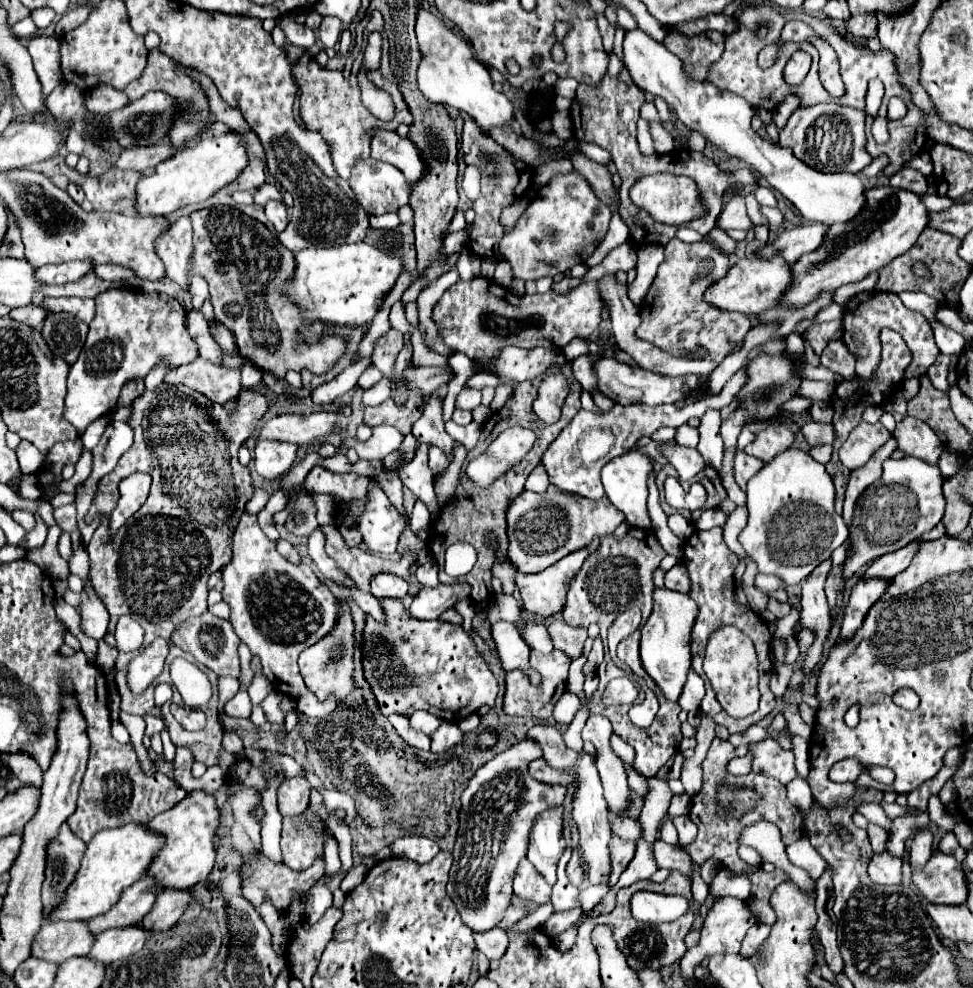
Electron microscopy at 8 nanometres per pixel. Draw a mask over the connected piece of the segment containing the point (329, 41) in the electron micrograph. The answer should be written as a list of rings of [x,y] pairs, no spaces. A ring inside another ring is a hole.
[[[323,17],[323,23],[319,27],[319,39],[325,49],[331,49],[337,45],[341,35],[341,19],[339,17]]]

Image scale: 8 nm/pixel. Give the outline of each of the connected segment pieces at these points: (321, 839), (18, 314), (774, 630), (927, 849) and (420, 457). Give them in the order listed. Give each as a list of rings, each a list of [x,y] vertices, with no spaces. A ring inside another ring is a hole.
[[[309,809],[307,815],[283,817],[281,851],[283,863],[293,871],[303,871],[313,865],[323,851],[327,831],[323,821]]]
[[[31,303],[31,305],[25,305],[25,307],[17,307],[11,311],[11,317],[15,321],[21,321],[21,323],[27,323],[31,327],[41,327],[43,325],[43,317],[47,317],[47,309],[41,305],[41,303]]]
[[[793,607],[789,615],[769,623],[768,627],[775,639],[783,639],[793,634],[793,627],[795,627],[799,619],[800,611]]]
[[[921,829],[913,835],[913,839],[911,839],[911,867],[921,869],[929,861],[931,853],[933,853],[931,841],[933,841],[933,833],[929,829]]]
[[[423,445],[411,463],[403,465],[403,469],[399,469],[399,477],[403,481],[405,487],[409,487],[415,497],[419,501],[423,501],[427,505],[427,509],[433,513],[437,509],[437,493],[435,493],[435,487],[433,487],[433,479],[435,479],[435,473],[431,473],[429,465],[427,465],[427,451],[429,451],[429,445]]]

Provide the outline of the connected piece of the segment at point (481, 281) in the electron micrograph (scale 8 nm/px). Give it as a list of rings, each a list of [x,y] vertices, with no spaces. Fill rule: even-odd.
[[[475,277],[471,281],[451,285],[443,297],[437,301],[431,315],[439,339],[453,349],[453,353],[465,353],[469,359],[479,361],[487,371],[493,371],[493,361],[499,357],[499,351],[507,345],[517,345],[525,349],[547,347],[563,349],[571,339],[589,339],[599,331],[601,323],[601,297],[597,281],[581,283],[569,295],[557,295],[547,291],[543,295],[525,295],[517,297],[505,287],[495,285],[493,279]]]

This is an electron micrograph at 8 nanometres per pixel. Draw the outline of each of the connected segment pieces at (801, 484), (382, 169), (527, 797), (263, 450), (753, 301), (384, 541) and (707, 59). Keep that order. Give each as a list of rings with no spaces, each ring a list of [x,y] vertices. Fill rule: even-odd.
[[[787,449],[747,483],[749,521],[739,535],[739,543],[755,559],[759,573],[781,577],[787,585],[797,585],[811,575],[811,571],[831,557],[841,547],[849,529],[833,507],[835,487],[825,471],[825,465],[801,449]],[[809,561],[809,563],[799,563]]]
[[[371,157],[359,159],[351,169],[349,183],[369,215],[395,213],[409,203],[409,181],[389,163]]]
[[[523,739],[485,763],[461,795],[461,825],[447,891],[465,925],[477,933],[495,929],[503,917],[503,909],[511,905],[515,869],[527,855],[535,817],[551,807],[559,807],[565,799],[565,787],[539,783],[527,773],[527,765],[541,755],[539,743]]]
[[[259,441],[255,447],[255,469],[267,481],[281,479],[297,457],[297,445],[281,441]]]
[[[781,257],[741,259],[727,271],[727,277],[717,281],[715,285],[711,285],[711,289],[707,289],[703,293],[703,299],[709,305],[715,305],[717,309],[739,311],[739,313],[751,317],[751,315],[759,315],[767,309],[773,309],[777,305],[779,297],[789,287],[789,283],[791,283],[791,269]]]
[[[371,481],[367,497],[369,503],[359,521],[363,543],[373,553],[391,555],[397,551],[399,537],[407,527],[407,517],[395,509],[395,505],[387,499],[375,481]]]
[[[671,29],[663,45],[679,59],[683,59],[683,69],[691,77],[691,81],[703,81],[707,77],[709,65],[721,59],[725,35],[711,31],[687,39]]]

